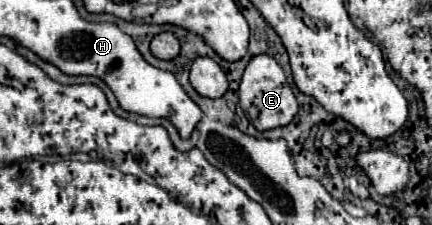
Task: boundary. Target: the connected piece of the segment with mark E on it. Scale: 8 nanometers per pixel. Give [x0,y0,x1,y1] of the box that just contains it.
[239,55,299,131]

